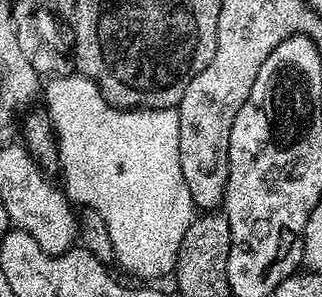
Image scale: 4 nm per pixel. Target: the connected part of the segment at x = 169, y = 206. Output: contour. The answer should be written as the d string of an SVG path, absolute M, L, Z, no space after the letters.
M73 72L64 77L53 77L52 82L43 87L43 97L48 97L46 112L52 119L52 126L56 130L56 137L60 148L59 169L64 170L63 189L73 203L92 206L100 214L102 224L108 230L108 239L112 242L111 253L116 254L116 262L128 274L136 278L160 278L163 274L171 275L176 268L176 257L180 254L180 245L186 236L186 228L190 228L194 217L194 203L190 196L190 188L182 176L180 163L180 112L171 110L120 110L112 106L102 96L102 92L90 79L79 72Z

